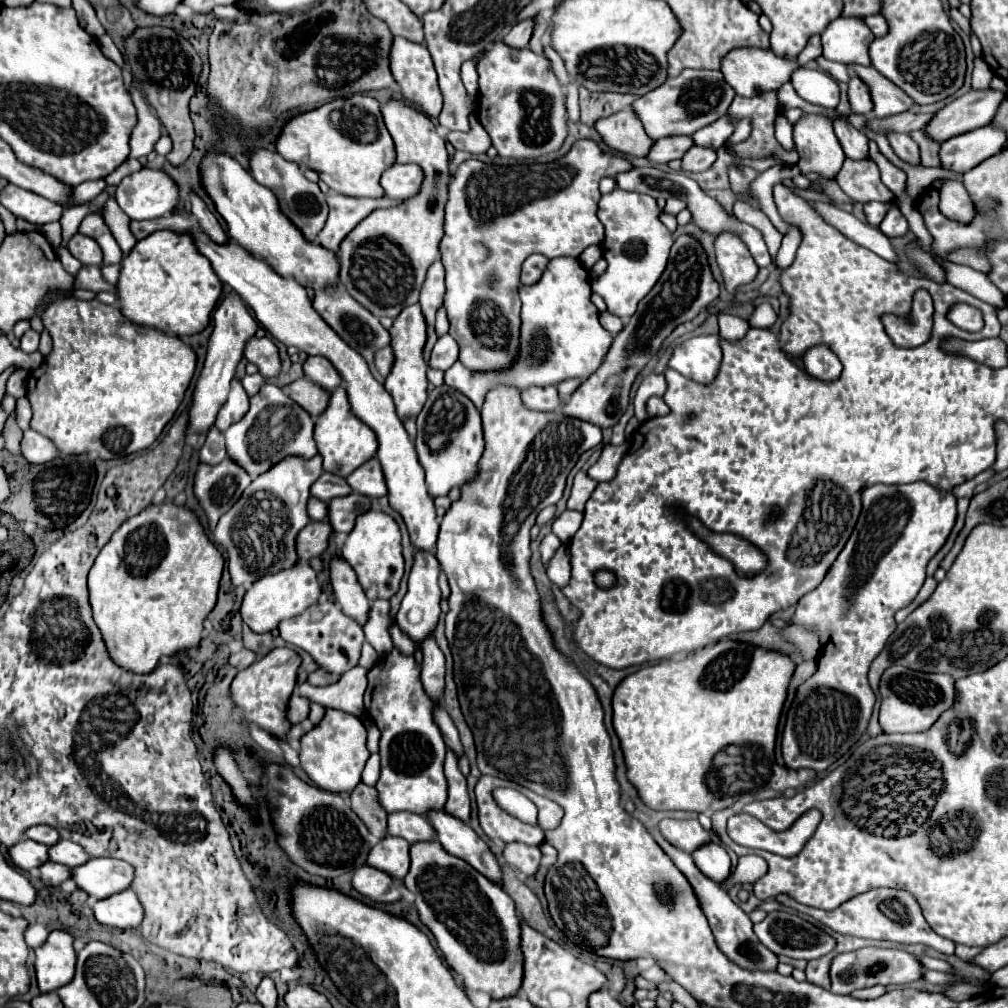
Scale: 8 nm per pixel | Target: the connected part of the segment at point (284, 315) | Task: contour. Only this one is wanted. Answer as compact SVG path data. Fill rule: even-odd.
M187 205L183 207L183 211L175 211L167 217L159 217L151 221L131 221L129 229L135 235L135 239L143 239L159 229L189 233L193 237L197 251L209 259L217 277L241 295L241 299L255 311L257 321L273 337L277 337L285 345L295 345L299 351L305 351L307 355L327 357L333 363L333 367L337 369L337 373L341 375L345 383L345 391L347 391L353 415L361 419L365 425L369 425L377 435L377 441L379 441L377 459L381 463L385 483L389 489L389 505L397 513L401 513L403 521L407 523L411 543L417 549L425 549L425 551L433 549L437 541L437 533L439 533L439 521L435 519L435 505L433 505L431 495L427 493L423 467L417 461L415 447L409 441L409 435L401 419L395 413L393 399L385 391L385 387L371 375L365 359L361 359L361 355L357 355L357 351L353 351L343 339L337 339L335 331L327 327L327 323L317 315L317 311L313 311L311 303L307 301L307 291L293 279L281 279L275 271L271 271L271 267L263 259L251 255L241 245L215 243L205 231L201 231L199 223L191 217L191 211Z

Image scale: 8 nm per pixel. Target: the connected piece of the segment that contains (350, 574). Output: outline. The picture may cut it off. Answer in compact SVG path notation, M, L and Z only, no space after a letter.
M337 555L329 563L329 577L331 577L335 601L341 605L345 615L357 619L359 625L363 625L369 611L369 599L365 597L353 567L345 563L343 557Z

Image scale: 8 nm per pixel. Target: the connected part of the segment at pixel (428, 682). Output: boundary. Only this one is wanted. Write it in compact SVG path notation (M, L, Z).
M427 635L421 643L423 665L421 665L421 683L427 695L433 701L441 701L443 687L445 687L445 657L435 643L435 635Z

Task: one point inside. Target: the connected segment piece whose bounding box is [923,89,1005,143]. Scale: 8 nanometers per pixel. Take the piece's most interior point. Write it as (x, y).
(975, 109)

